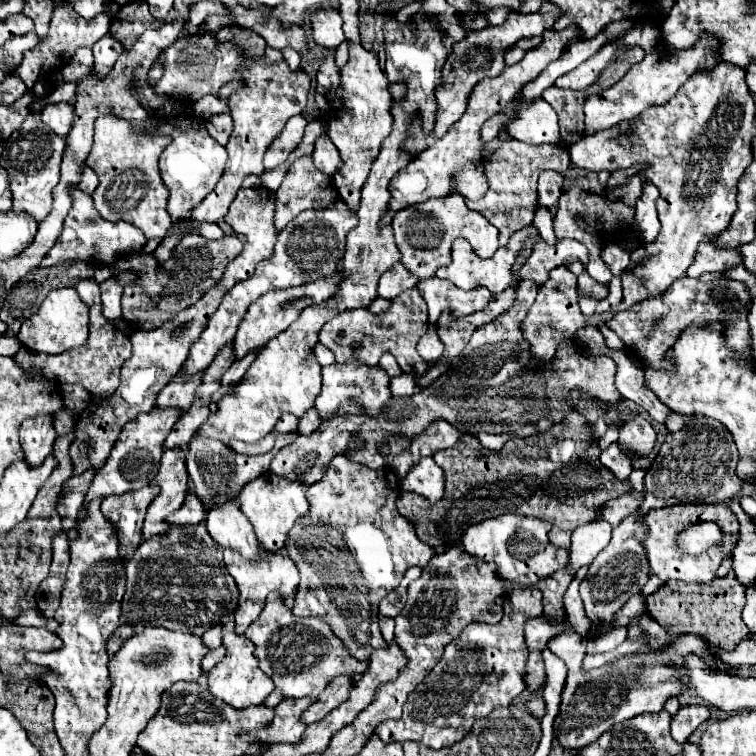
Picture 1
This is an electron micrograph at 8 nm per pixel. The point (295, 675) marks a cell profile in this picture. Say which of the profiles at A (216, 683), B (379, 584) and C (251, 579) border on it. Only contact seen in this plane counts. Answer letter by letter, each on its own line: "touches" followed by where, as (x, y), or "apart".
A: touches (257, 662)
B: touches (332, 633)
C: touches (263, 607)

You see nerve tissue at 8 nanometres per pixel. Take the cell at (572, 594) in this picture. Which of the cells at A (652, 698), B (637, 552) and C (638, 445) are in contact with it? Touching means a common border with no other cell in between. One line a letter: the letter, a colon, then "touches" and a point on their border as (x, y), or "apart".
A: touches (578, 633)
B: touches (582, 598)
C: apart

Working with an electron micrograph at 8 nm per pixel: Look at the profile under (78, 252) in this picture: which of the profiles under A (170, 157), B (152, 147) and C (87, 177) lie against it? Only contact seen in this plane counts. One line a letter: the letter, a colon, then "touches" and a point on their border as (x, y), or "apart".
A: apart
B: touches (116, 221)
C: touches (83, 191)

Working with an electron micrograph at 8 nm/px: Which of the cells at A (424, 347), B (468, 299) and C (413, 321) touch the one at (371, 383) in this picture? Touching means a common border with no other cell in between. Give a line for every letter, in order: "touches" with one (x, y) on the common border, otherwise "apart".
A: apart
B: apart
C: touches (356, 361)

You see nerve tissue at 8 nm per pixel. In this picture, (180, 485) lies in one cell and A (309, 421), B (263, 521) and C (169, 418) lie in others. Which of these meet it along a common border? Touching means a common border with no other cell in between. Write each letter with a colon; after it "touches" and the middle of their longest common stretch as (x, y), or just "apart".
A: apart
B: apart
C: touches (158, 466)

